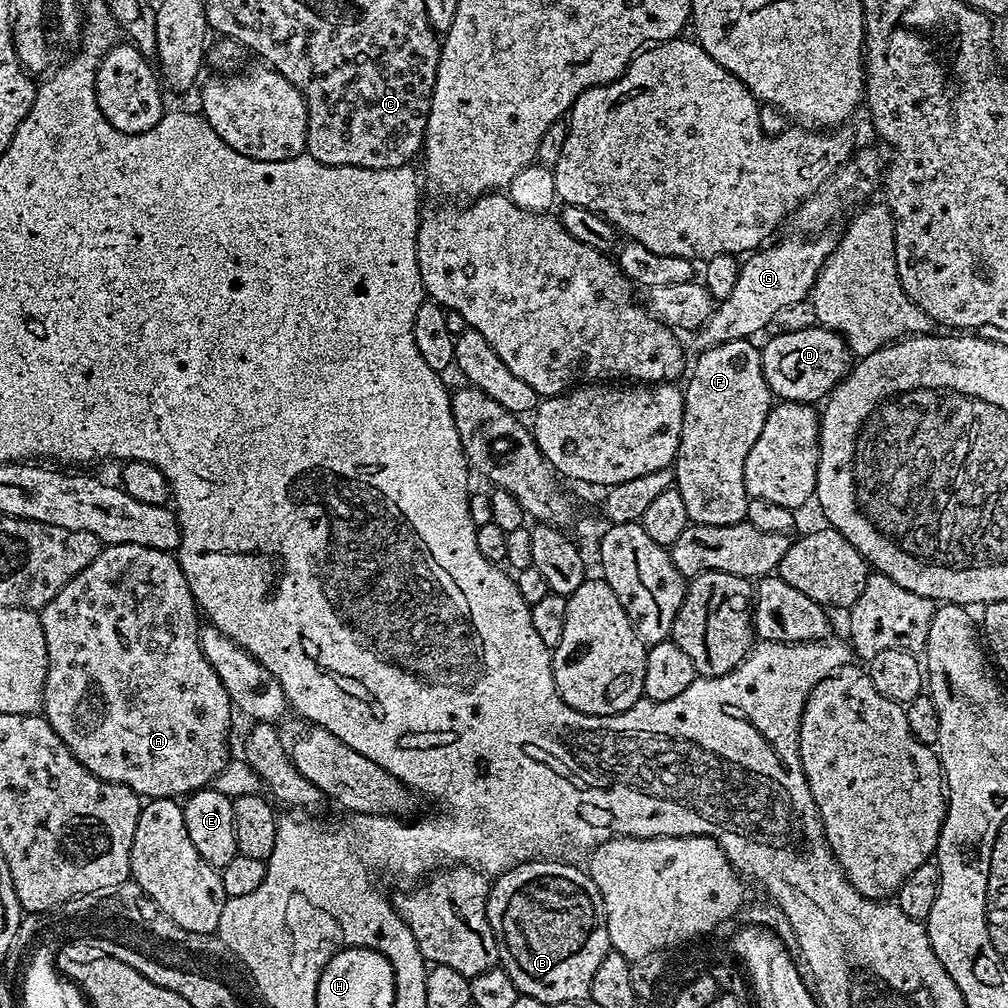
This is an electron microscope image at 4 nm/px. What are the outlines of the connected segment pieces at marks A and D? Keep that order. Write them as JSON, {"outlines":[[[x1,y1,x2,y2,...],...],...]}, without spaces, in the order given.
{"outlines":[[[110,544,101,547,98,558,82,570,50,602,45,608,39,609,42,630,46,634,48,647,48,684,44,687,42,715,54,726,54,734,66,742,70,754,90,770,99,780,114,782,134,790,136,795,148,800,170,800,184,798,200,788,209,787,215,781,230,759,228,753,228,731,232,728,232,712,234,705,228,697,226,686,222,686,222,678,210,666,206,654,200,645,202,616,198,611,195,598,192,597,190,586,186,582,186,574,182,570,179,559,171,552,154,550,150,546,137,544]],[[823,326,796,328,793,332,780,332,769,338,760,348,762,374,770,386,773,397,783,402,793,400,799,404,815,405,832,395,854,367,854,352,849,341,839,331]]]}

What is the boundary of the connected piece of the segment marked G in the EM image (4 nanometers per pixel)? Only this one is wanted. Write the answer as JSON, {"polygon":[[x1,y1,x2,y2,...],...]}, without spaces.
{"polygon":[[792,234,789,240,777,239,745,255,740,265,738,282,734,282,734,290,730,290,725,300,719,301,706,323,697,332,691,333,693,353,699,354,714,346,722,346,722,342,756,338,779,312,803,300,805,303,811,297,818,274,836,249,837,237,822,235,805,238,800,234]]}

